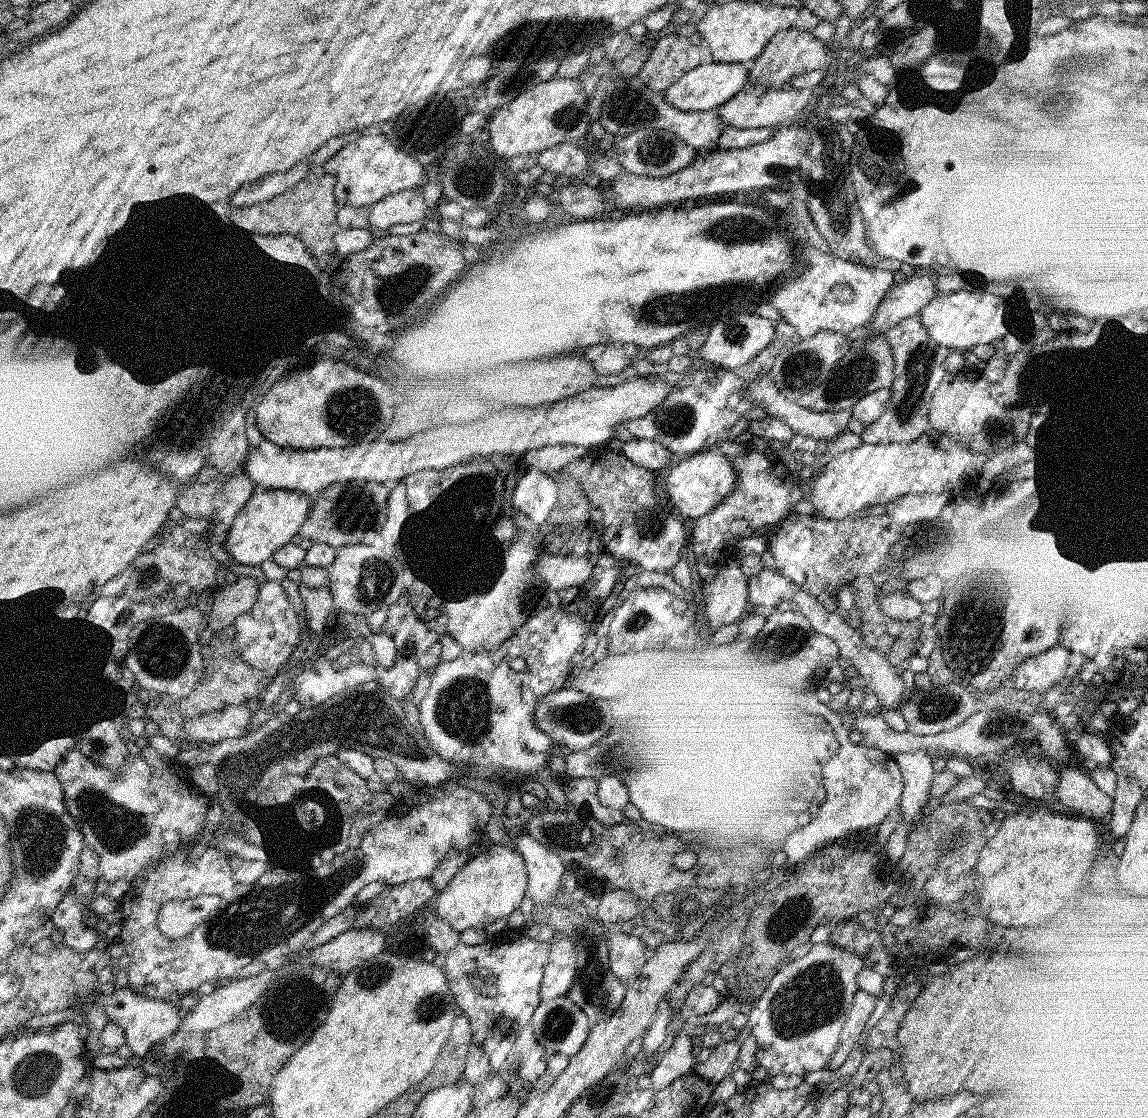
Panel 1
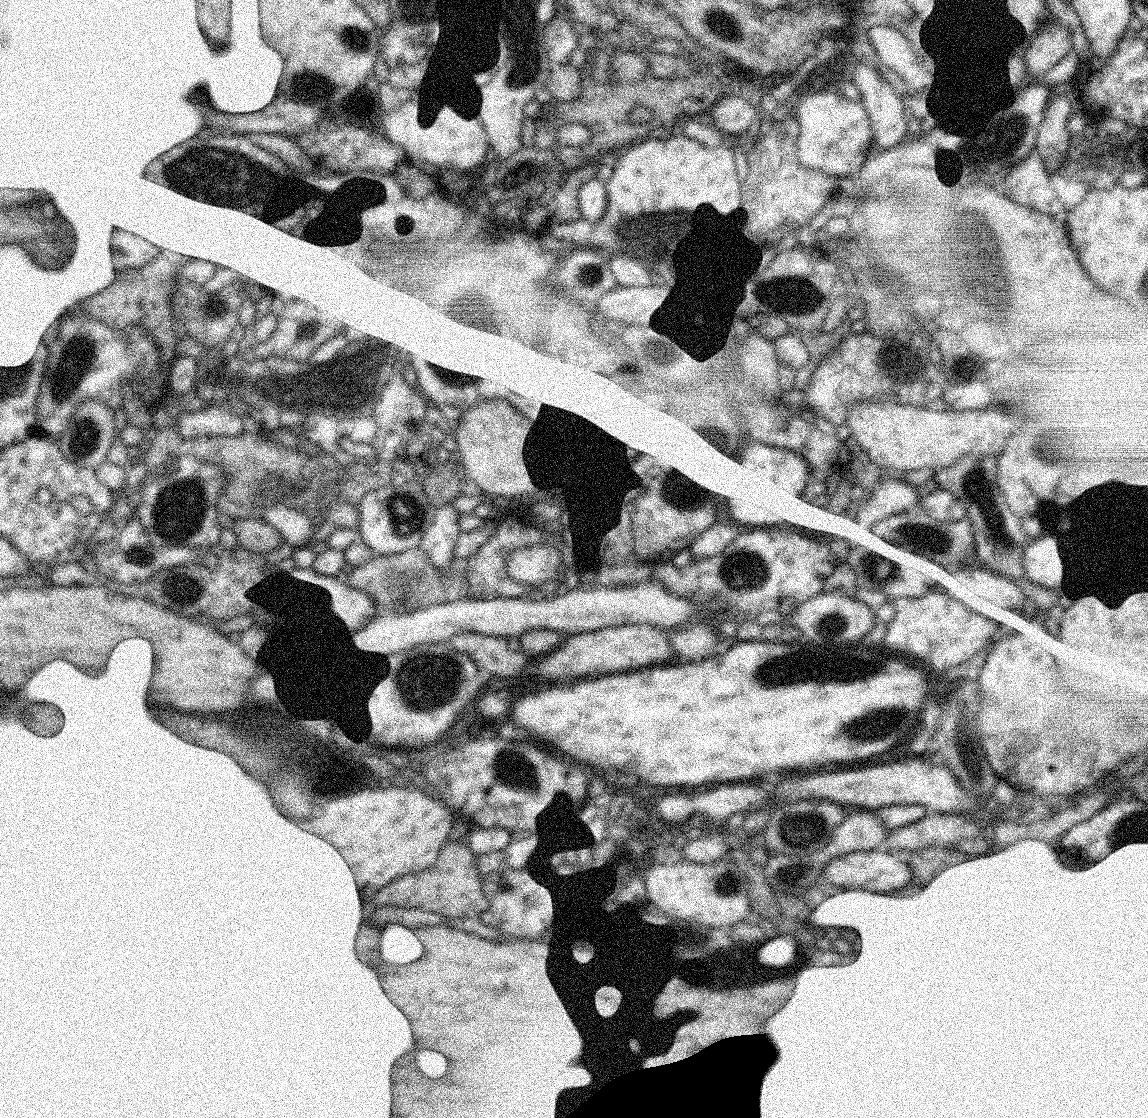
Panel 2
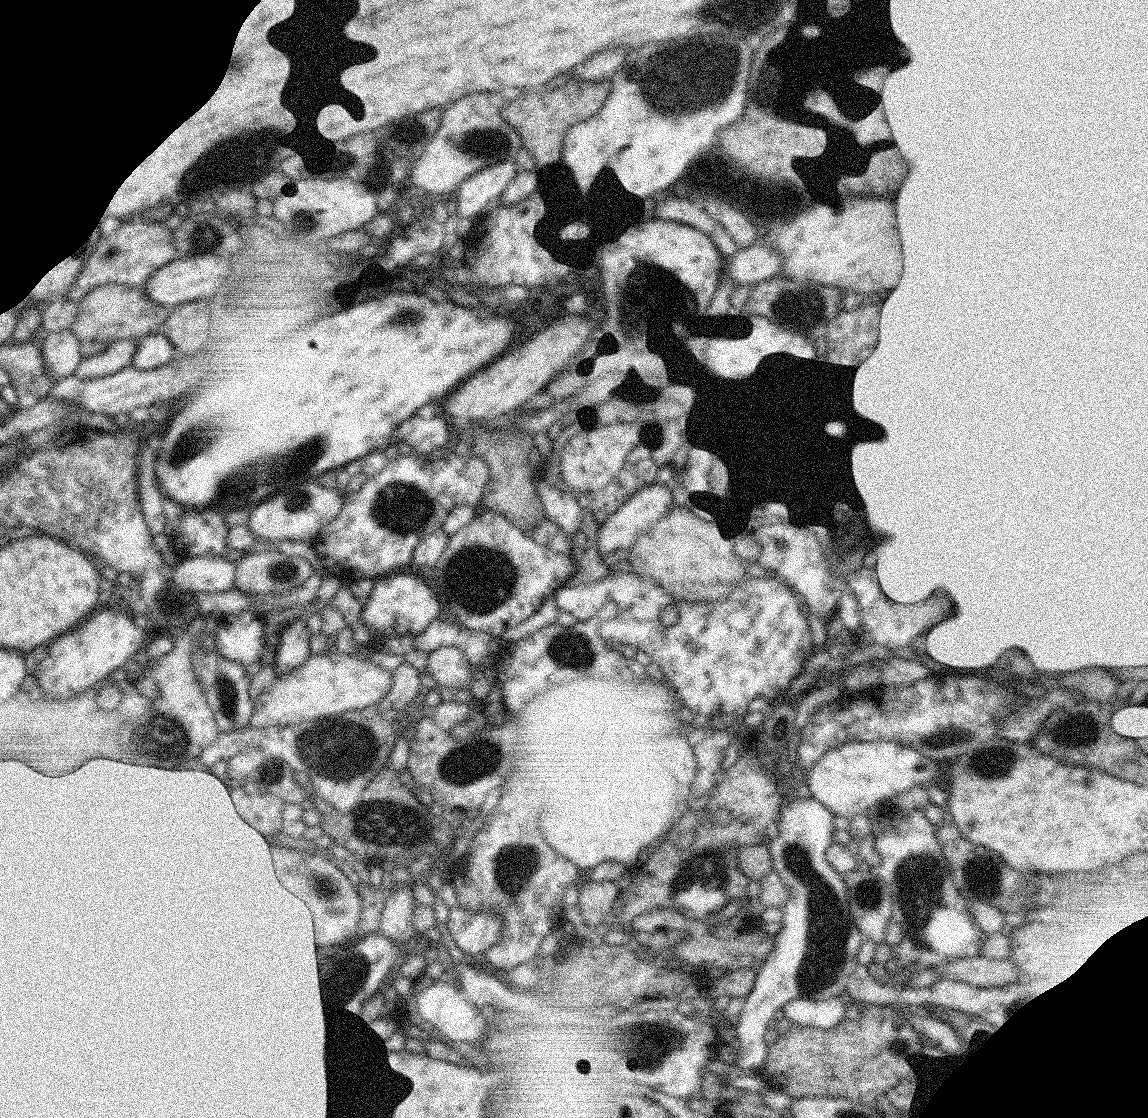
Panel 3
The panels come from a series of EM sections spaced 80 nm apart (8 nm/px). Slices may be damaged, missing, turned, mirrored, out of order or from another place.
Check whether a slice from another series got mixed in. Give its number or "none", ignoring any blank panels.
none

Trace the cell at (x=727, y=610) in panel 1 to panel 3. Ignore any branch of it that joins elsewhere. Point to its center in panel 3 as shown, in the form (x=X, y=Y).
(x=449, y=667)

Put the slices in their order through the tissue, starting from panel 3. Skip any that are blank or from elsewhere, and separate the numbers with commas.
3, 2, 1

